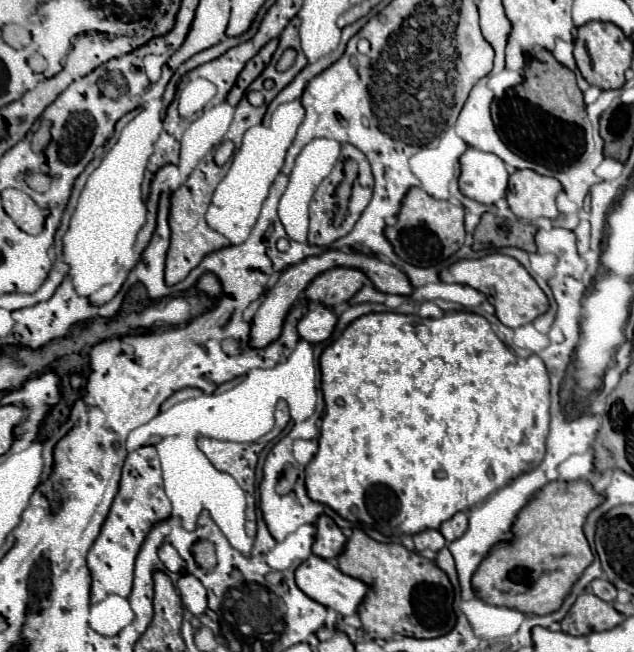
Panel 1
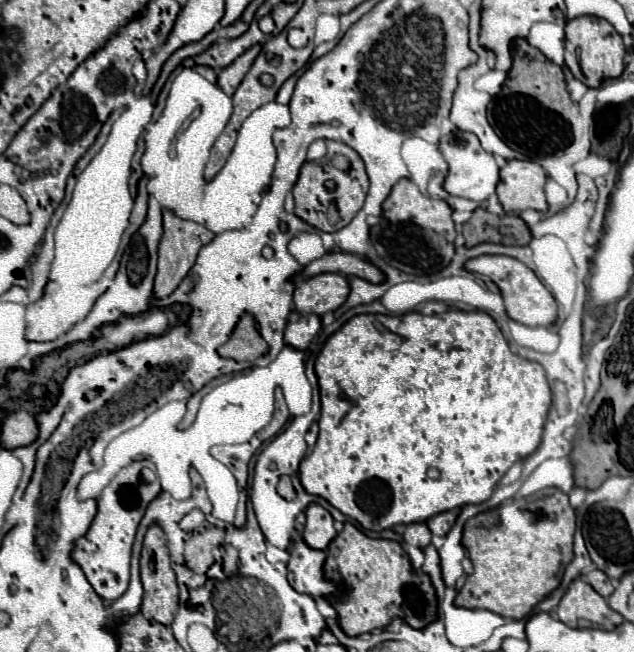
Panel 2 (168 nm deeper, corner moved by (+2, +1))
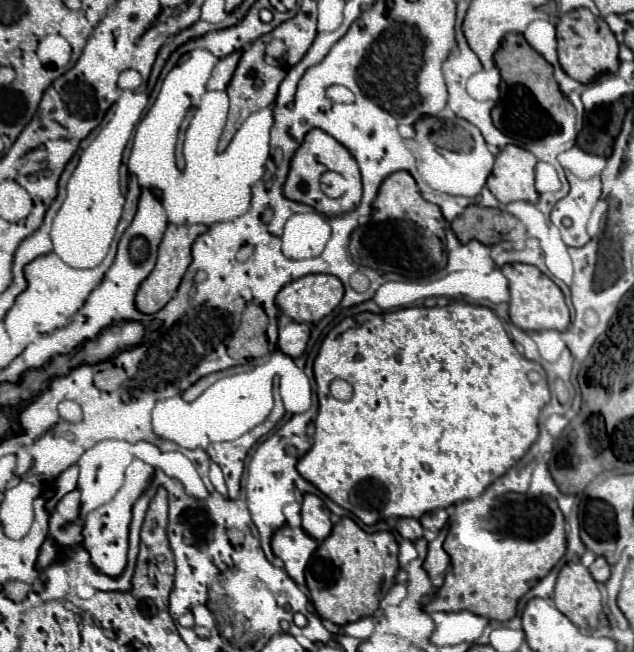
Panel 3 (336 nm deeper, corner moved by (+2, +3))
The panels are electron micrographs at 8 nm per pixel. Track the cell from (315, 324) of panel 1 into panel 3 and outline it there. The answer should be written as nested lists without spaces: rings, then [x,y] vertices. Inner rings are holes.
[[[289,322],[285,328],[279,330],[277,348],[283,354],[289,354],[291,358],[299,358],[307,346],[307,340],[309,340],[309,328],[305,324]]]

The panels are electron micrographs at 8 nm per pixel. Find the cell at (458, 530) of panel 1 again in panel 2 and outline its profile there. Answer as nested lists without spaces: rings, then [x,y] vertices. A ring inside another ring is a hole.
[[[443,512],[443,514],[433,516],[433,518],[427,522],[427,526],[431,528],[431,532],[433,532],[435,536],[445,536],[445,534],[451,530],[451,526],[455,524],[455,520],[457,520],[457,514],[455,514],[455,512]]]

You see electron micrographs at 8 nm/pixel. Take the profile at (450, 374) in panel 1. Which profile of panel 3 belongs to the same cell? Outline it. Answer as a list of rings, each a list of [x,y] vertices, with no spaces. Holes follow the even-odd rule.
[[[453,301],[447,306],[409,306],[399,308],[391,312],[361,312],[357,316],[349,316],[341,320],[323,340],[319,354],[313,364],[315,382],[317,382],[317,396],[319,396],[319,416],[315,420],[315,436],[313,446],[305,458],[297,464],[299,474],[309,480],[313,486],[317,486],[327,498],[331,498],[335,504],[347,508],[353,512],[359,520],[365,524],[375,524],[387,516],[393,518],[421,518],[429,510],[447,508],[461,500],[471,500],[481,496],[481,492],[499,476],[503,476],[513,464],[517,464],[525,452],[531,448],[531,444],[539,436],[539,412],[549,402],[549,388],[547,388],[547,376],[541,364],[531,362],[523,358],[517,348],[513,346],[511,338],[507,336],[503,322],[499,316],[487,308],[487,306],[475,306],[467,302]],[[335,380],[347,380],[353,386],[353,396],[349,400],[335,400],[329,394],[329,384]]]

